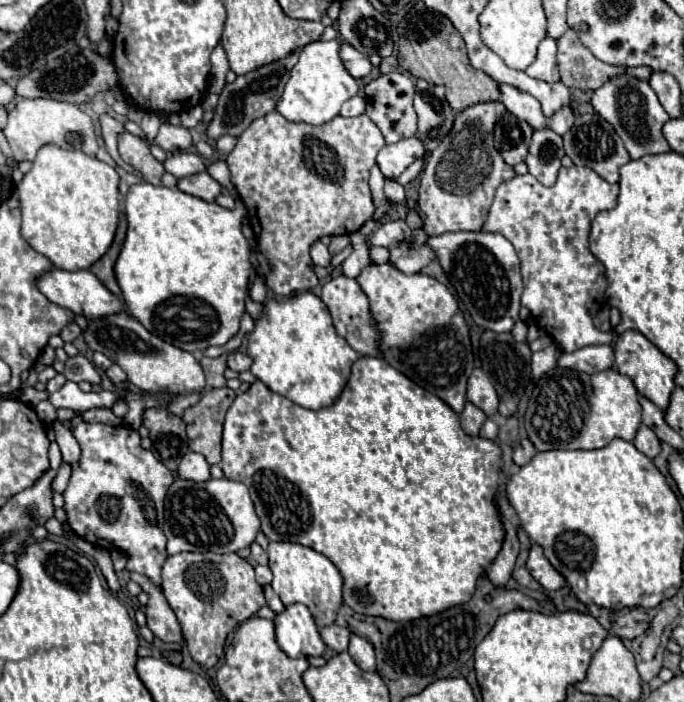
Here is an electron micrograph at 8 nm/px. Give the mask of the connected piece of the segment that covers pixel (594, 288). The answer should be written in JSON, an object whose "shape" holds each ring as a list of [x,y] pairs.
{"shape":[[[579,166],[561,168],[557,182],[549,188],[543,186],[531,174],[515,176],[513,180],[507,180],[497,188],[495,202],[481,228],[483,232],[503,234],[515,246],[517,256],[521,260],[521,276],[525,286],[521,304],[531,310],[537,324],[553,338],[555,344],[561,346],[563,352],[573,352],[595,344],[611,344],[613,340],[611,332],[601,332],[593,326],[593,316],[603,304],[607,276],[605,276],[605,266],[589,250],[589,230],[597,212],[617,206],[617,188],[619,184],[609,184],[591,168],[579,168]]]}

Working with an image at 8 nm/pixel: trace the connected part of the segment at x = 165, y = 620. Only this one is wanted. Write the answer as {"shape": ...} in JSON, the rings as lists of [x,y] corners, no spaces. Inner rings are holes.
{"shape":[[[131,574],[131,580],[135,580],[143,592],[147,592],[149,602],[147,602],[147,626],[151,628],[151,632],[161,638],[163,642],[177,642],[183,644],[183,634],[181,634],[181,626],[177,622],[175,612],[169,608],[169,602],[165,600],[163,592],[159,586],[155,586],[149,578],[141,576],[141,574]]]}

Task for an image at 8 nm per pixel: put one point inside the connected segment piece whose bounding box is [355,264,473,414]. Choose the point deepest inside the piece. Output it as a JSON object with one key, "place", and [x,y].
{"place":[424,335]}

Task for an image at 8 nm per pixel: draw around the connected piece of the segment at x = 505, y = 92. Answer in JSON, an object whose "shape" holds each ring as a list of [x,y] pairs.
{"shape":[[[499,84],[499,92],[501,92],[501,102],[503,106],[517,118],[529,122],[533,128],[545,128],[547,126],[547,118],[543,116],[541,104],[539,100],[535,100],[531,94],[521,92],[519,88],[513,88],[509,84]]]}

